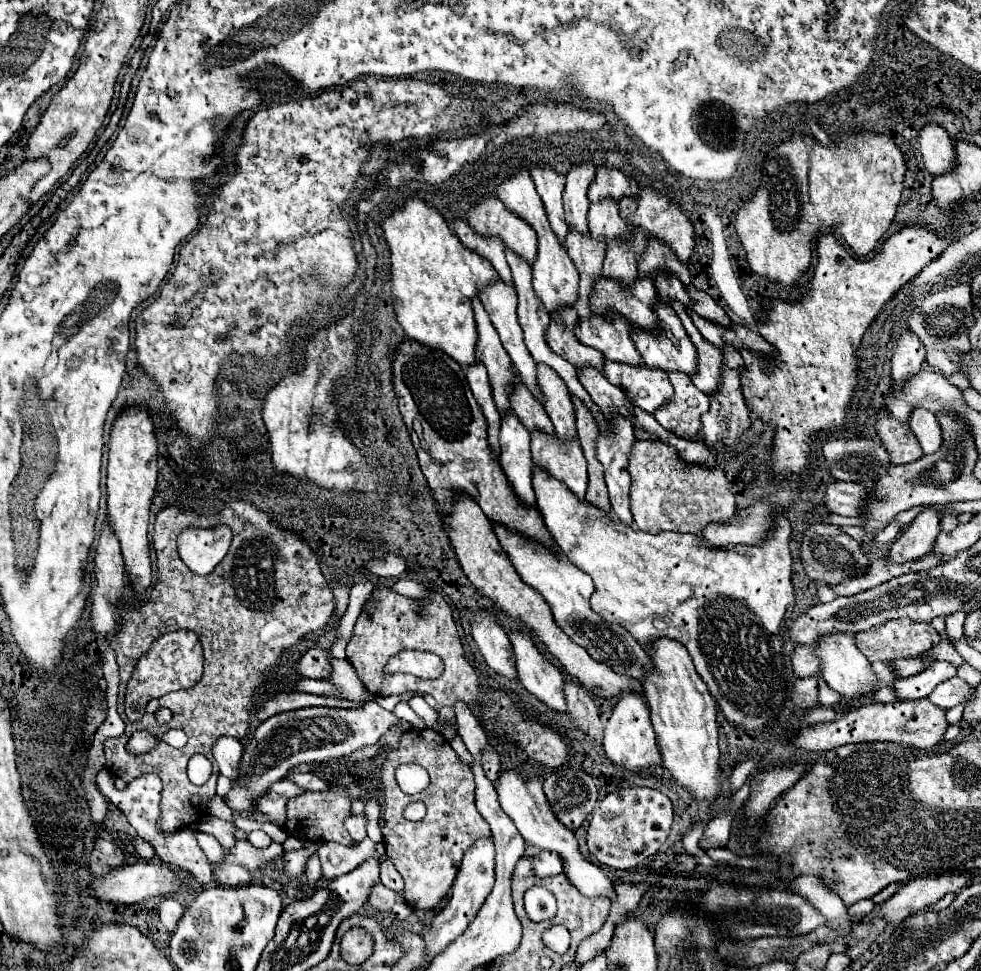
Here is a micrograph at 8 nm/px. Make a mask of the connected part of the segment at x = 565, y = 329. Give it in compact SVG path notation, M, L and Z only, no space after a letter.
M567 306L561 312L551 312L551 322L547 326L545 340L551 350L555 350L565 360L569 360L575 368L593 366L593 368L601 370L603 368L603 354L595 348L581 344L575 338L577 320L579 320L579 316L575 312L575 306Z

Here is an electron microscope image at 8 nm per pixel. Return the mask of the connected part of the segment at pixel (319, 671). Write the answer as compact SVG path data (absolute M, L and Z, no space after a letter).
M311 648L307 650L299 662L295 664L295 672L305 676L305 678L325 678L331 672L331 664L329 664L329 652L319 650L319 648Z

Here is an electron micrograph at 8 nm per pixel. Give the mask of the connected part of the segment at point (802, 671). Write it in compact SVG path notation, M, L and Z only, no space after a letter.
M803 646L803 648L795 648L791 654L791 672L797 678L803 676L815 676L819 670L819 662L813 654L813 646Z

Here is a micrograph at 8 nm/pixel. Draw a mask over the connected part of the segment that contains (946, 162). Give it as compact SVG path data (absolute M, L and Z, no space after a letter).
M925 124L917 136L919 152L923 156L923 164L927 172L939 174L949 172L951 164L955 164L955 148L951 136L939 124Z

